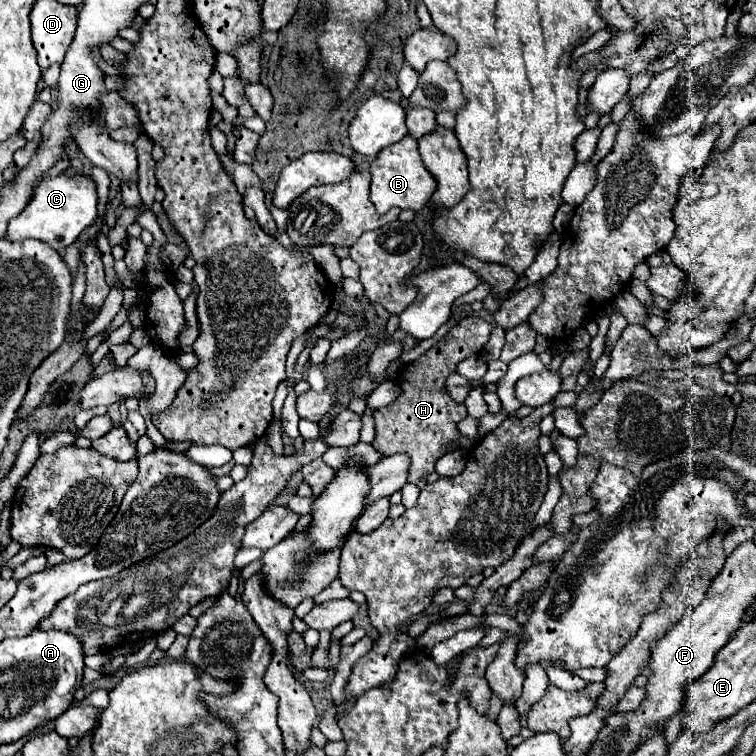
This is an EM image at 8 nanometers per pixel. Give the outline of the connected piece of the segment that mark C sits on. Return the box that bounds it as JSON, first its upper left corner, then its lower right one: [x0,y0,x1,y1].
[8,174,98,250]

